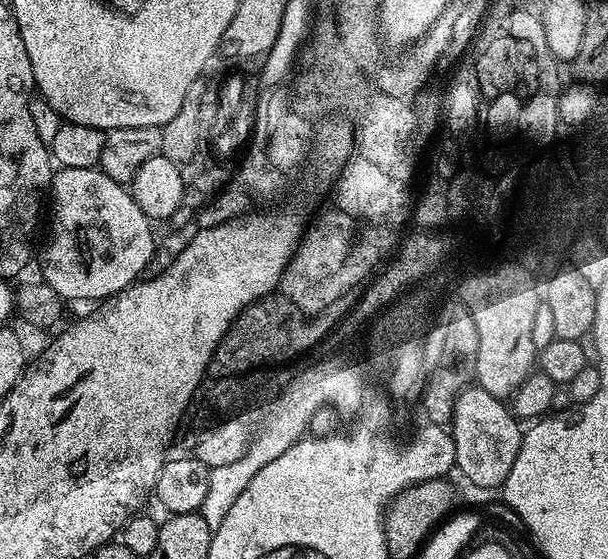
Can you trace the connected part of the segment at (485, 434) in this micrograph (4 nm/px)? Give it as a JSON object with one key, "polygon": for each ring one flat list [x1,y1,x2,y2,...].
{"polygon":[[467,385,458,394,454,402,453,417,448,429,454,438,457,473,462,473,474,486,482,490,497,491,505,482,508,472,512,472,512,464,516,464,516,456,520,452,524,433,519,419,503,399,492,396,482,386]]}

